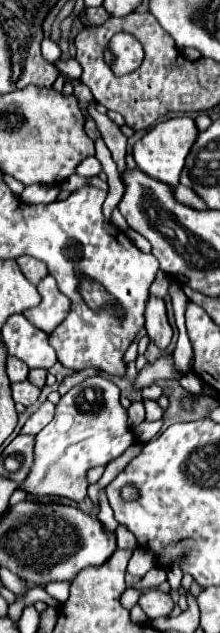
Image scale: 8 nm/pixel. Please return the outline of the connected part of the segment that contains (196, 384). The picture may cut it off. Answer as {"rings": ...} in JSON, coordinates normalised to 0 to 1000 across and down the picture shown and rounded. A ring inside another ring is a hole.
{"rings":[[[864,588],[855,594],[827,597],[827,613],[836,613],[836,616],[864,616],[864,622],[900,622],[900,616],[918,613],[918,607],[927,607],[927,603],[918,603],[882,588]]]}

